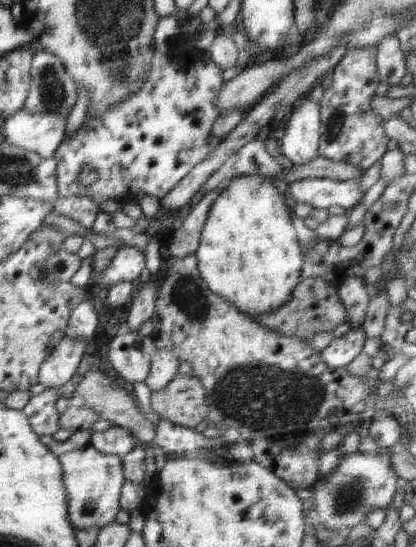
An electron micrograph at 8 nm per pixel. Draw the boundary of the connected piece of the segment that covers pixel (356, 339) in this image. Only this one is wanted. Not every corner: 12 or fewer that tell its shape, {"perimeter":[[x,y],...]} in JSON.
{"perimeter":[[361,327],[334,337],[319,352],[333,370],[346,367],[367,337]]}

